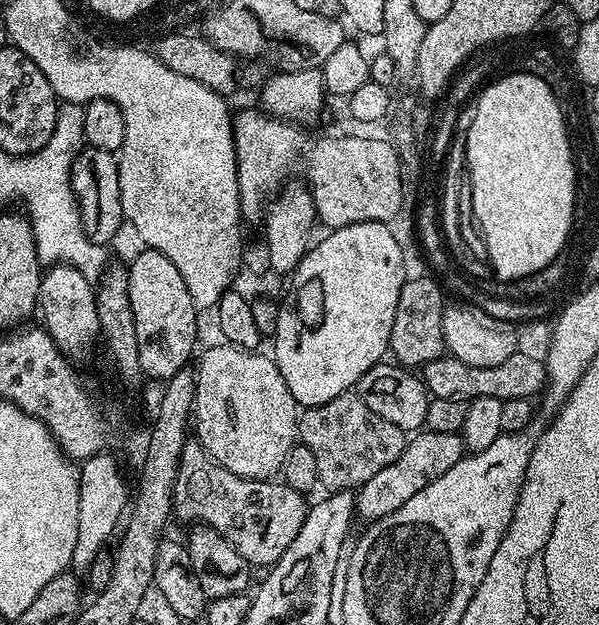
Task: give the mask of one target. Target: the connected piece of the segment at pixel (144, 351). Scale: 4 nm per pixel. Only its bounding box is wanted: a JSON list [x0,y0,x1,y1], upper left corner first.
[128,248,199,380]

